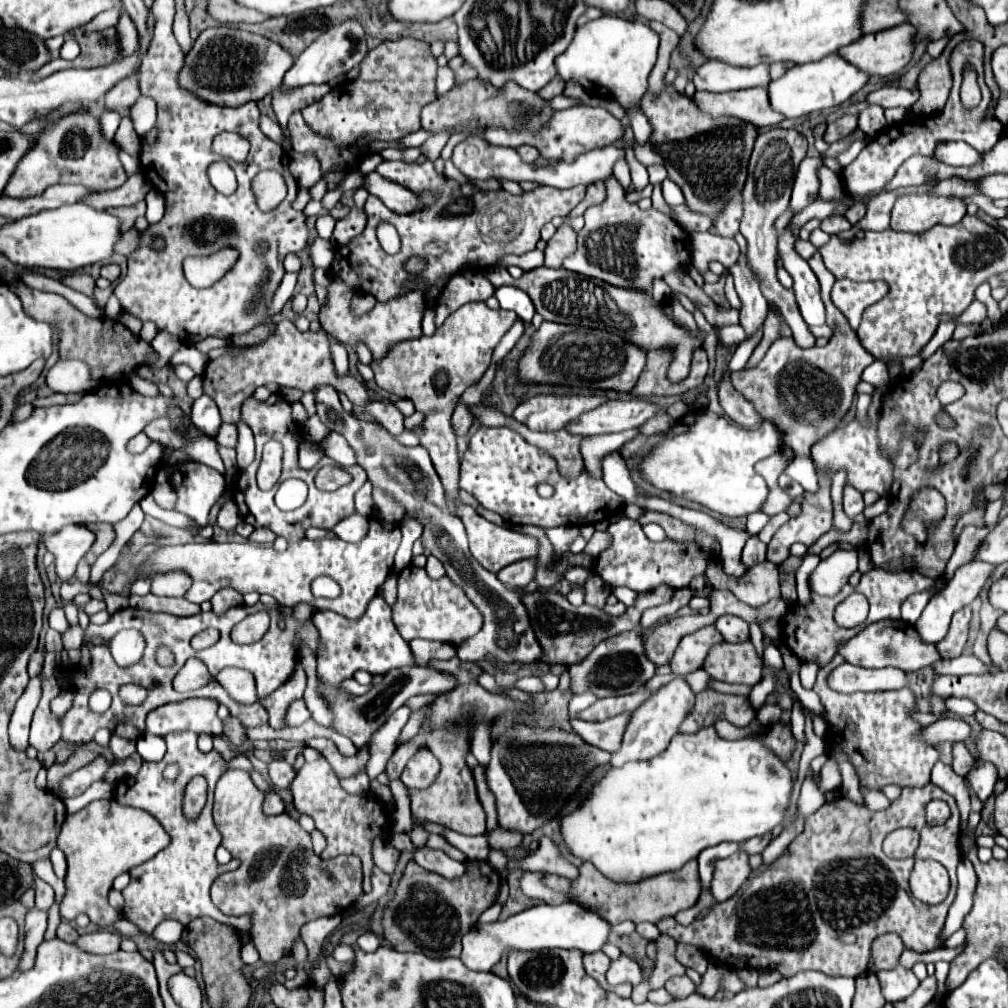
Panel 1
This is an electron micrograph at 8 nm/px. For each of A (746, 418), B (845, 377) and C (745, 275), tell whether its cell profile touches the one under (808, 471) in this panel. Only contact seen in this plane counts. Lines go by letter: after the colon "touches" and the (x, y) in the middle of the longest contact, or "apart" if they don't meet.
A: apart
B: touches (803, 455)
C: apart

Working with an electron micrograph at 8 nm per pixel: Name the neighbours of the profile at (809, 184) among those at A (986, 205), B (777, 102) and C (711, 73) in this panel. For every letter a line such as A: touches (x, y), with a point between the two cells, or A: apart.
A: apart
B: apart
C: apart

